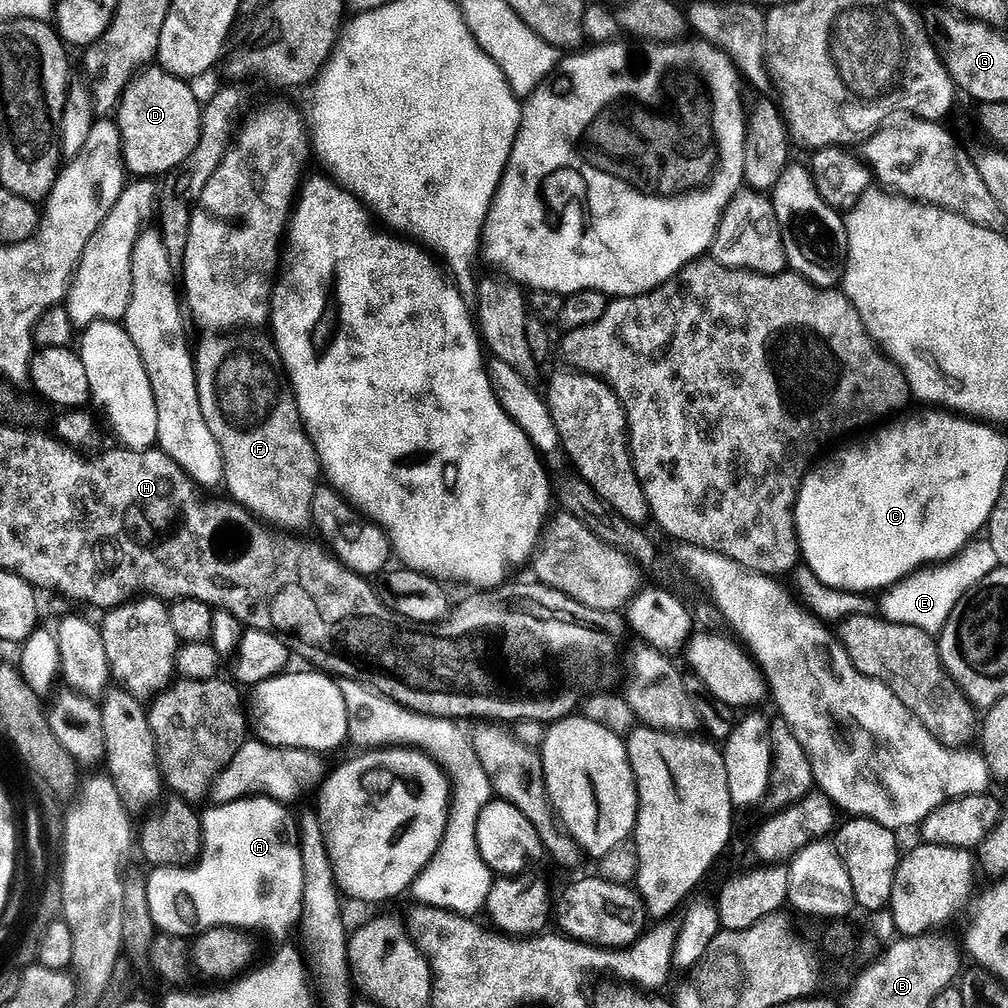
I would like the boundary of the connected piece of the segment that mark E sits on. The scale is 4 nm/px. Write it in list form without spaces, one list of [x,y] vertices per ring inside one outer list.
[[[978,538],[967,544],[967,546],[955,556],[953,560],[941,563],[939,566],[926,568],[916,572],[913,576],[900,582],[899,584],[885,591],[878,602],[878,610],[883,619],[888,620],[894,625],[914,626],[930,637],[937,637],[945,628],[946,622],[952,613],[959,609],[959,606],[988,579],[995,570],[998,570],[994,546],[986,538]]]

